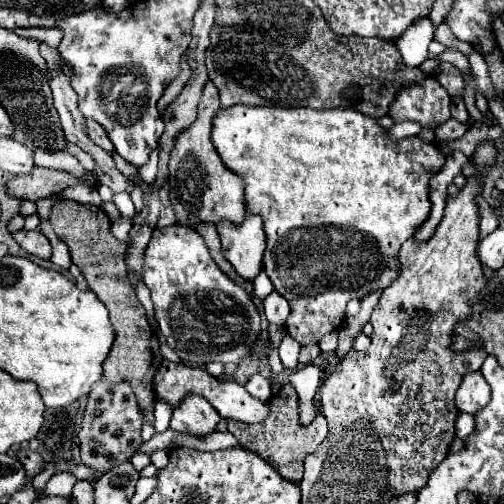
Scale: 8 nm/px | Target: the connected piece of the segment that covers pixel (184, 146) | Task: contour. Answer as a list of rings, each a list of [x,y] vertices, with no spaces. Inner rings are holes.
[[[205,83],[199,113],[195,123],[185,129],[171,151],[169,159],[169,195],[175,209],[175,225],[193,227],[197,223],[223,223],[229,221],[233,225],[241,225],[245,219],[245,201],[243,201],[243,181],[235,173],[231,173],[223,161],[219,159],[213,143],[211,143],[211,119],[219,111],[219,91],[213,83]]]

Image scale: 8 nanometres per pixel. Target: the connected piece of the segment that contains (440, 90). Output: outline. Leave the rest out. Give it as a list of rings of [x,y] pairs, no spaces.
[[[429,77],[421,83],[413,83],[413,87],[405,87],[405,91],[393,99],[389,117],[395,123],[417,121],[421,127],[435,129],[451,119],[449,105],[451,97],[445,87],[437,81],[437,77]]]

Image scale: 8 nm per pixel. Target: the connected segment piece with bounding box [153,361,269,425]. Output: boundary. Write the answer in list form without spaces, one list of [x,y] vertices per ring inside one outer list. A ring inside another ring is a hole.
[[[163,361],[161,367],[157,369],[153,383],[155,383],[153,385],[155,399],[169,403],[172,409],[178,407],[187,395],[200,395],[206,398],[221,416],[229,416],[229,419],[235,419],[235,421],[241,421],[247,425],[261,423],[269,415],[269,403],[263,403],[263,401],[251,397],[241,383],[221,381],[221,379],[209,375],[201,367],[189,367],[189,365],[181,365],[181,363],[173,363],[173,361]]]

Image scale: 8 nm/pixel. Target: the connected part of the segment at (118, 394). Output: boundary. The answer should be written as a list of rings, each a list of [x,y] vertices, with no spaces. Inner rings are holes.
[[[99,381],[91,387],[87,407],[83,413],[81,431],[79,431],[81,463],[95,471],[95,477],[89,479],[91,483],[95,483],[101,475],[105,475],[105,471],[111,471],[113,467],[117,467],[117,463],[129,461],[135,455],[135,451],[143,443],[141,423],[143,423],[143,415],[139,411],[139,405],[135,401],[135,395],[129,383],[107,385]]]

